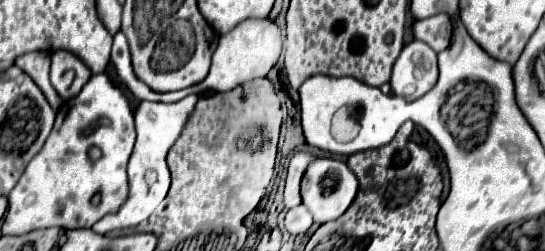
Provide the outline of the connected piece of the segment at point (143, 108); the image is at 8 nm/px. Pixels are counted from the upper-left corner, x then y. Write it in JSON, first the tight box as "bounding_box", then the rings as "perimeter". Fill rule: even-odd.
{"bounding_box":[93,95,197,233],"perimeter":[[[187,95],[185,99],[177,101],[177,103],[151,103],[151,101],[143,101],[137,109],[135,109],[135,127],[137,127],[137,143],[133,149],[133,155],[129,159],[129,197],[125,201],[125,205],[99,219],[93,229],[97,233],[107,233],[113,229],[127,229],[127,227],[135,227],[141,221],[149,219],[149,215],[155,211],[155,207],[165,199],[167,191],[169,191],[169,183],[171,183],[171,175],[169,175],[169,167],[165,163],[167,151],[173,147],[173,143],[179,139],[179,135],[183,133],[195,105],[197,105],[197,95]]]}

